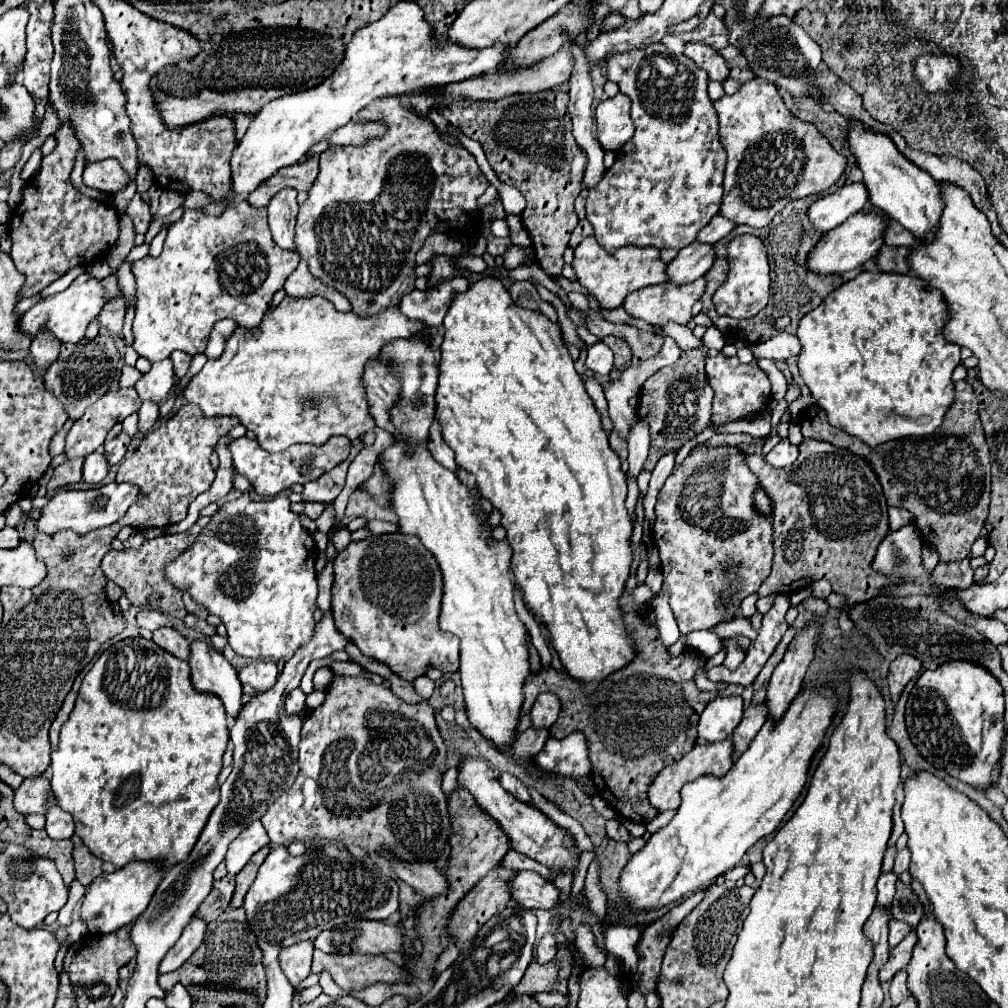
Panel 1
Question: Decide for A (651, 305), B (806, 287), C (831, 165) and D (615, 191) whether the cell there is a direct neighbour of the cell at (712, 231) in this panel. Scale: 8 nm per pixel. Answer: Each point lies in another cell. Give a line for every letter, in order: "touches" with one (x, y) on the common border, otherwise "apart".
A: apart
B: touches (725, 236)
C: touches (728, 218)
D: touches (705, 225)

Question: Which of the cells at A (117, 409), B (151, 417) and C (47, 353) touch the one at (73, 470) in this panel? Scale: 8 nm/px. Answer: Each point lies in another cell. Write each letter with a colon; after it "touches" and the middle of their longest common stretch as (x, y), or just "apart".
A: touches (76, 457)
B: apart
C: apart

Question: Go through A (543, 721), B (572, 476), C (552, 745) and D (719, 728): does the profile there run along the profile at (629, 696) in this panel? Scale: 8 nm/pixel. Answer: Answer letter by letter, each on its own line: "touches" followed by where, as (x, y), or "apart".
A: touches (542, 692)
B: touches (616, 670)
C: touches (586, 748)
D: touches (701, 713)

